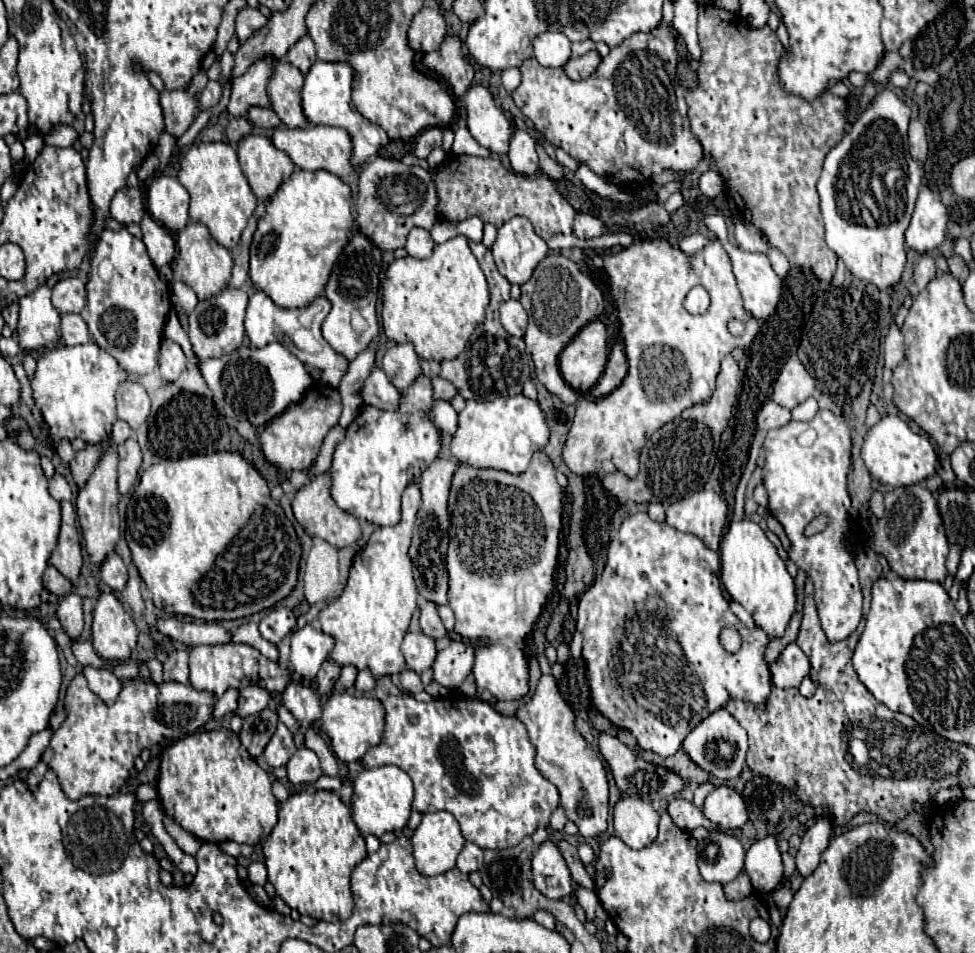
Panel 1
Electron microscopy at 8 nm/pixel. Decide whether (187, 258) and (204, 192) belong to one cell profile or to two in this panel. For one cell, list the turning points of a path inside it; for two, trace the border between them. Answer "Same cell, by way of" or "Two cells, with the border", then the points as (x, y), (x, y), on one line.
Two cells, with the border (189, 221), (205, 224), (212, 238), (218, 244), (231, 251)

